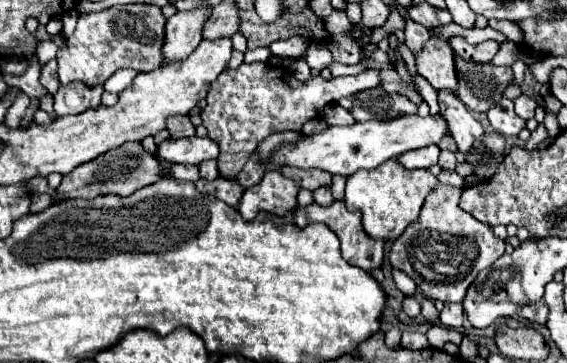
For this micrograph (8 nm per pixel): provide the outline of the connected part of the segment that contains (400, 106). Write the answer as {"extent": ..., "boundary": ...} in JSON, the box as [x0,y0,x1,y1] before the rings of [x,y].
{"extent":[352,87,416,121],"boundary":[[[380,87],[366,89],[358,93],[352,115],[356,121],[370,121],[370,119],[392,119],[400,113],[416,113],[416,105],[398,93],[386,93]]]}

